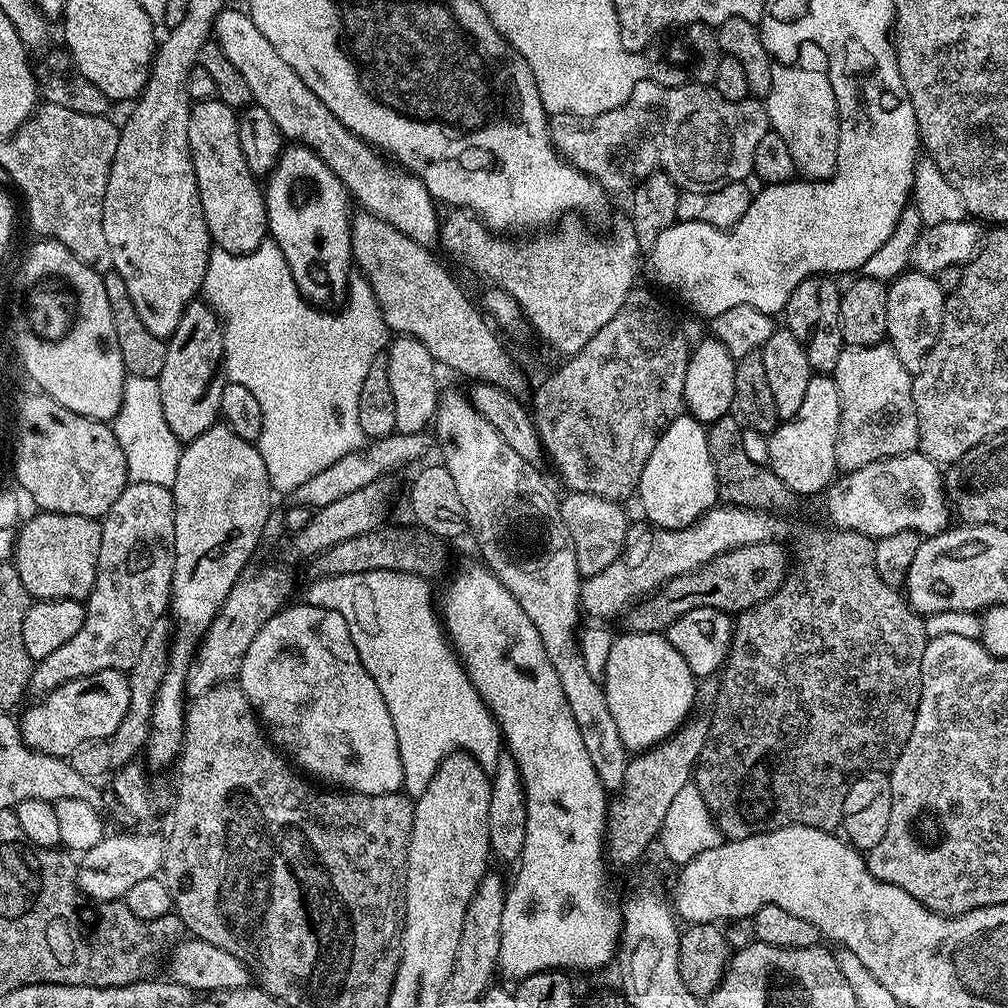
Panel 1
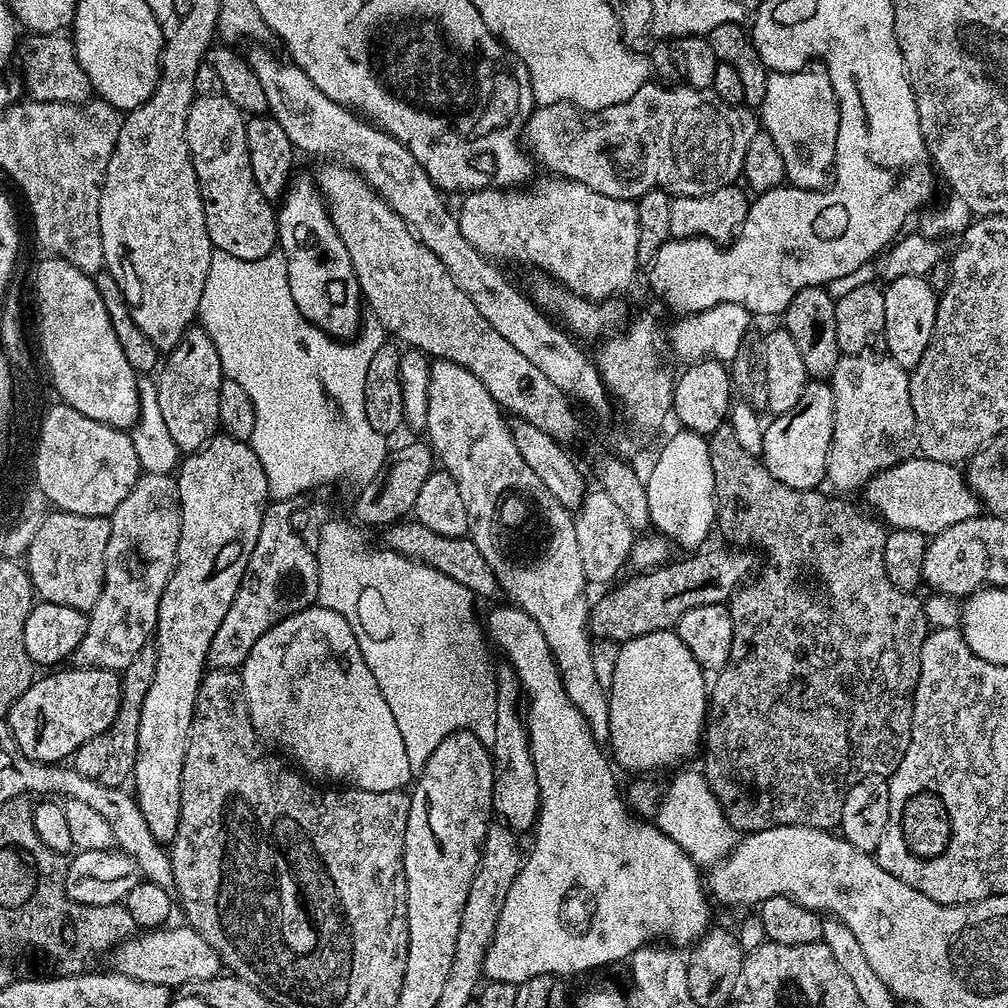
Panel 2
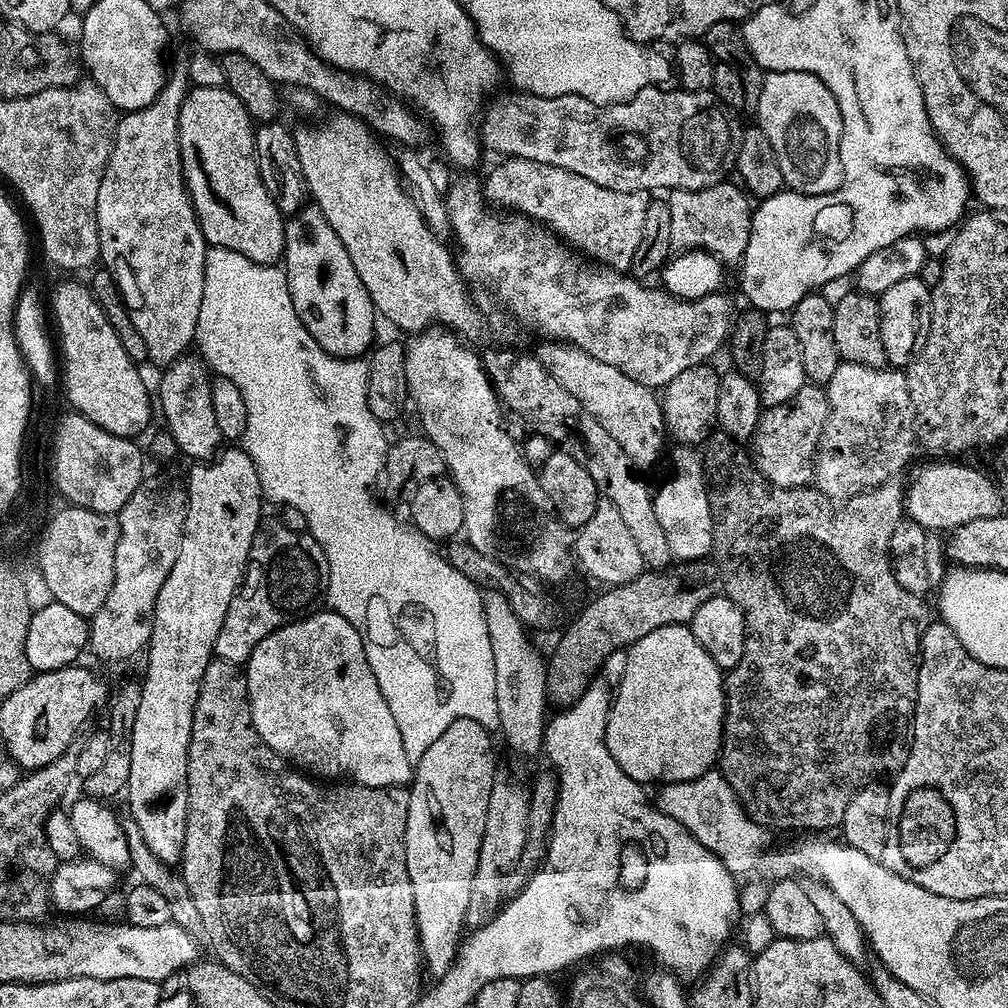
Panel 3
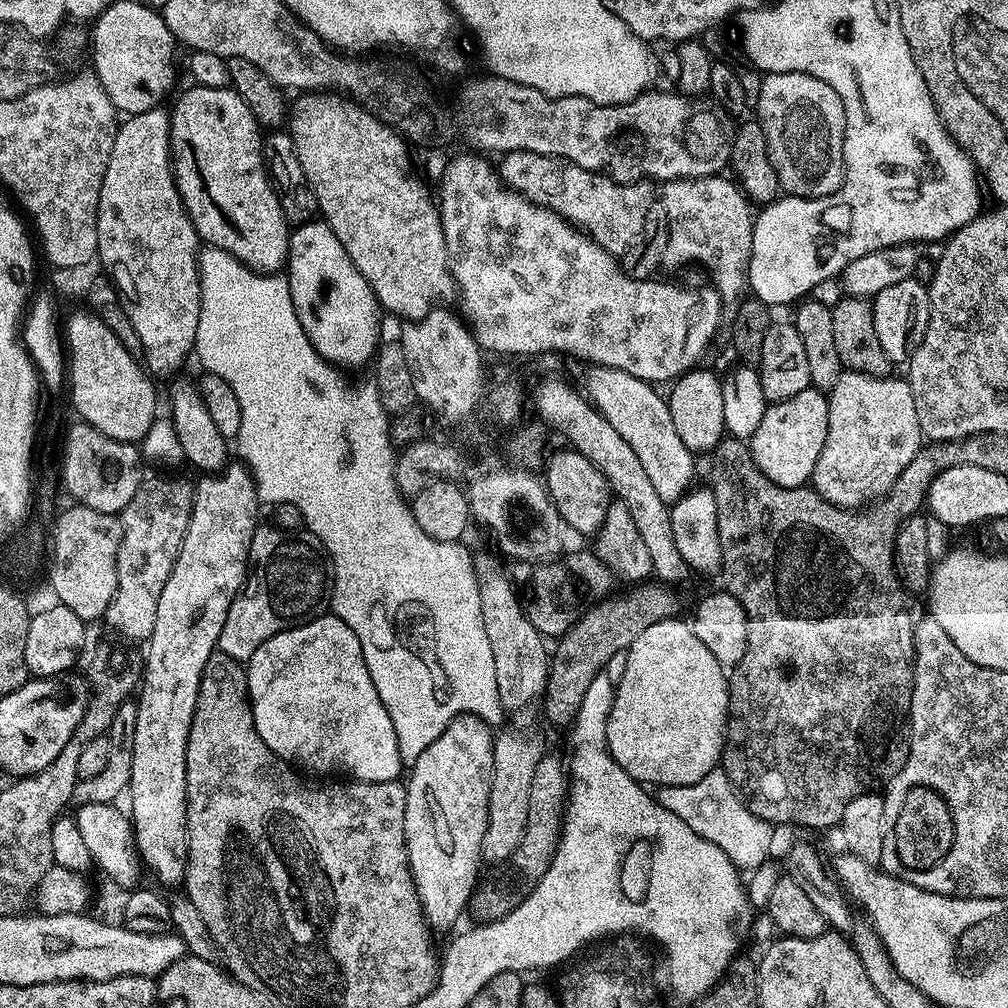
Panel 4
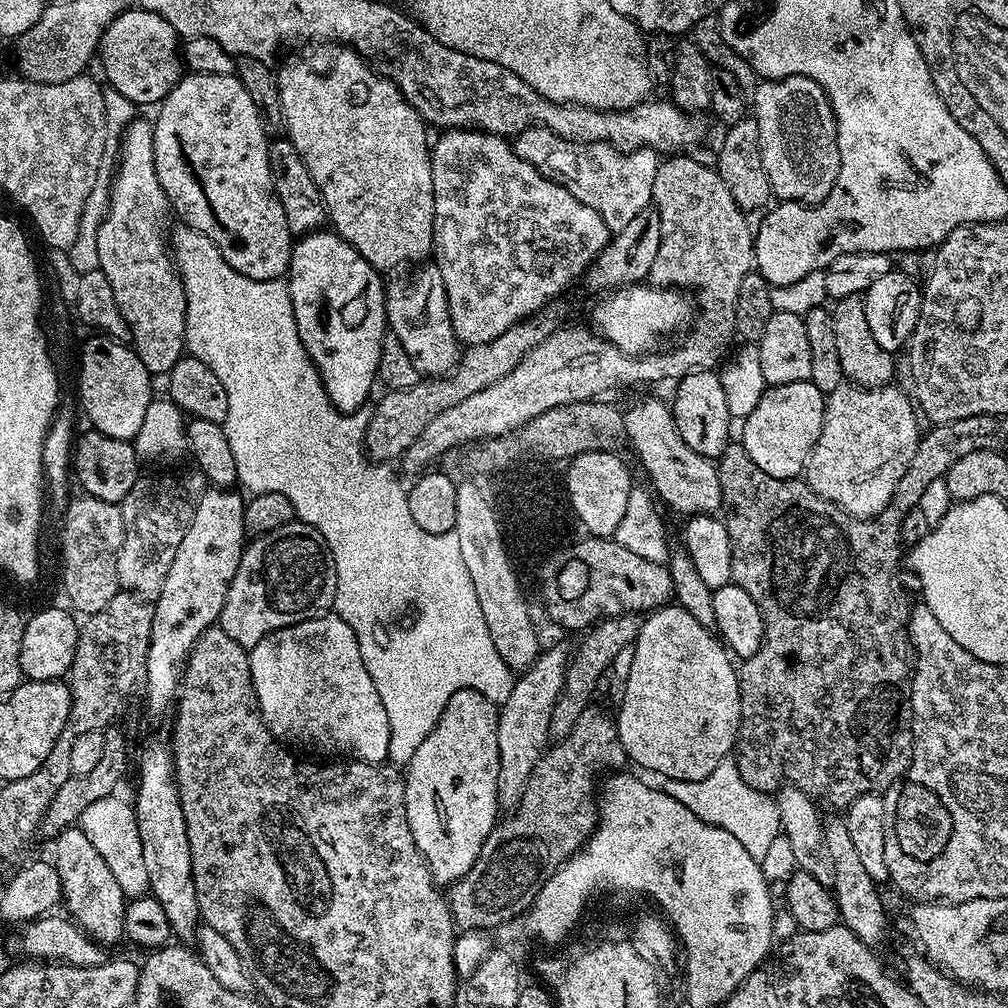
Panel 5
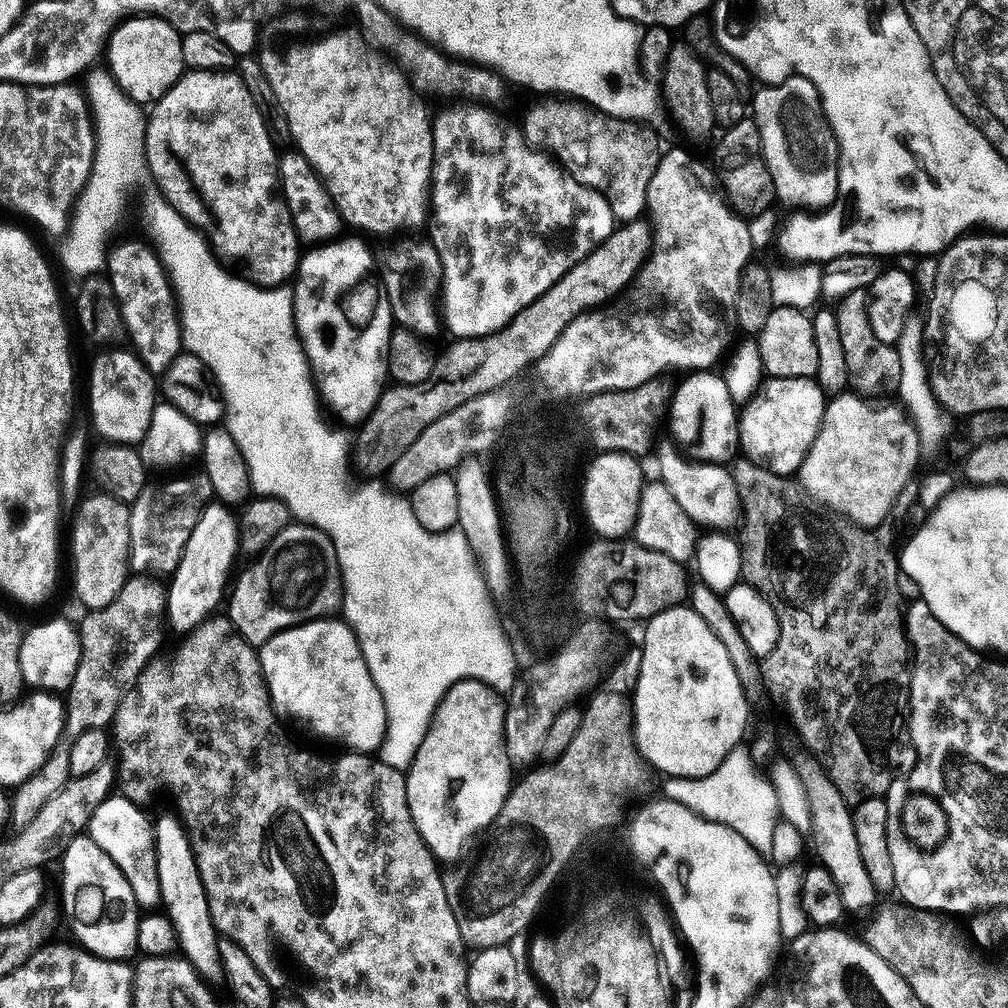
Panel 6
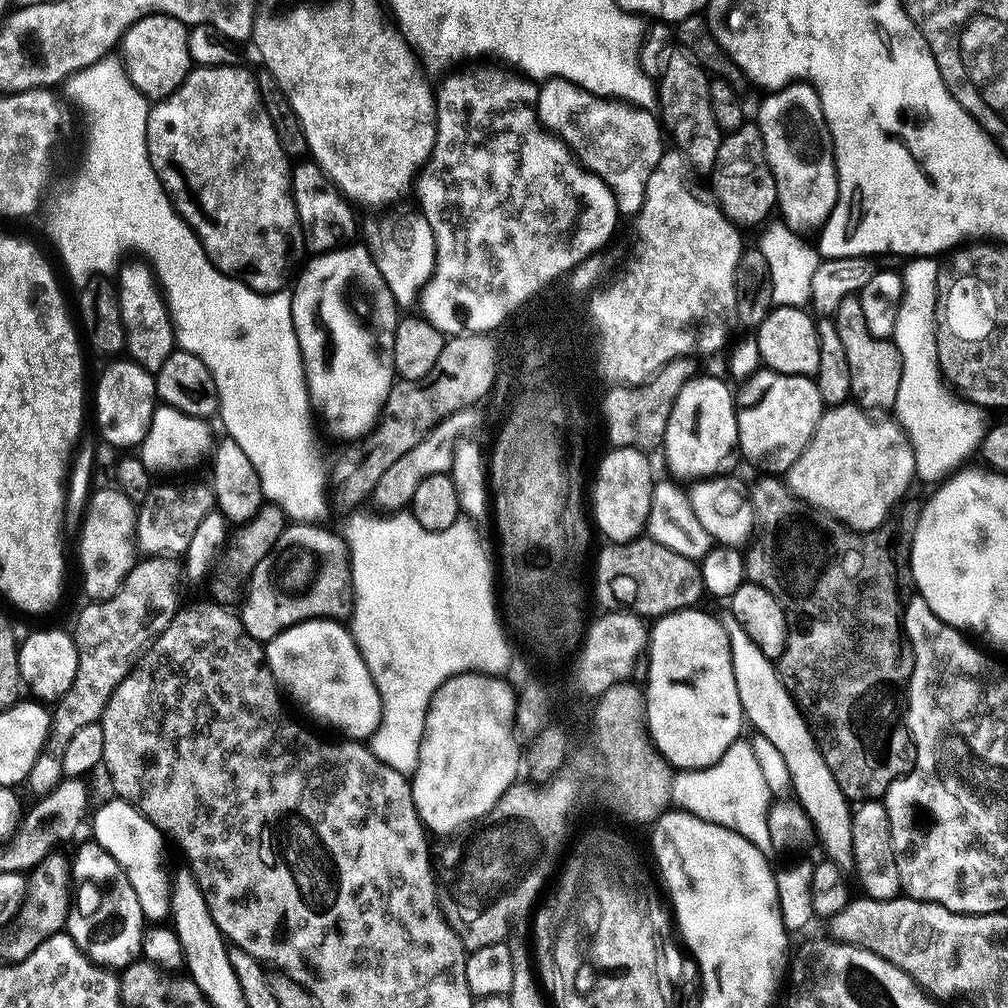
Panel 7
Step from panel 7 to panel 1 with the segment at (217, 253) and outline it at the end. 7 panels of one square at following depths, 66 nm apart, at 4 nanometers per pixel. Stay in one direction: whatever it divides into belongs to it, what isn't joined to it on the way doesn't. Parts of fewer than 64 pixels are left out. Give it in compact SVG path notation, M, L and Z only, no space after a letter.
M217 98L197 100L190 114L190 154L200 191L202 210L208 233L217 248L235 256L253 252L268 236L268 215L264 194L257 177L250 174L246 158L242 158L242 142L238 142L237 109Z

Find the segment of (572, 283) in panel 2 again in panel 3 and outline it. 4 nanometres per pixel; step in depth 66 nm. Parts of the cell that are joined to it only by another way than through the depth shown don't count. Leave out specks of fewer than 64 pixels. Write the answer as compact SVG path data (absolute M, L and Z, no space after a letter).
M504 158L499 161L501 164L493 170L482 184L482 191L489 201L493 200L496 204L509 204L512 208L517 208L520 212L525 212L528 216L533 216L536 220L541 220L544 224L549 224L551 231L555 233L561 241L567 242L573 249L581 248L588 256L593 256L593 261L599 262L601 265L607 266L615 271L627 273L632 266L634 258L634 250L638 250L638 242L642 242L642 230L646 226L646 209L644 209L644 196L640 196L640 200L620 200L620 196L616 196L618 190L606 190L606 186L598 186L598 182L590 182L590 178L582 178L582 174L574 174L570 170L562 170L558 166L550 166L546 162L536 162L527 160L526 158Z

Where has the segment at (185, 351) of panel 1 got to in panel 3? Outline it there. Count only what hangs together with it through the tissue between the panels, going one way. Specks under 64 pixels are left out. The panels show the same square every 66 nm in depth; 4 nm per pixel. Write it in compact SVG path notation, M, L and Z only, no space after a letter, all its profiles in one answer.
M185 354L173 364L163 369L164 377L160 380L160 400L158 396L158 408L164 411L166 431L171 434L176 443L179 455L189 456L192 462L207 462L217 455L222 448L222 437L218 421L214 418L214 406L210 402L210 386L212 376L210 369L203 359L196 354Z

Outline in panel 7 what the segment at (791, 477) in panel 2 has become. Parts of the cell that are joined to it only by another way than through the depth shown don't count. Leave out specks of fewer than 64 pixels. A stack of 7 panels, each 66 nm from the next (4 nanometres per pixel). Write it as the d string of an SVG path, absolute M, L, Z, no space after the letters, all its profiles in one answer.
M757 370L743 381L744 392L756 400L739 409L738 422L739 455L744 455L752 464L757 464L764 474L784 474L806 450L820 416L816 412L819 398L818 386L811 376L787 376L771 370Z

